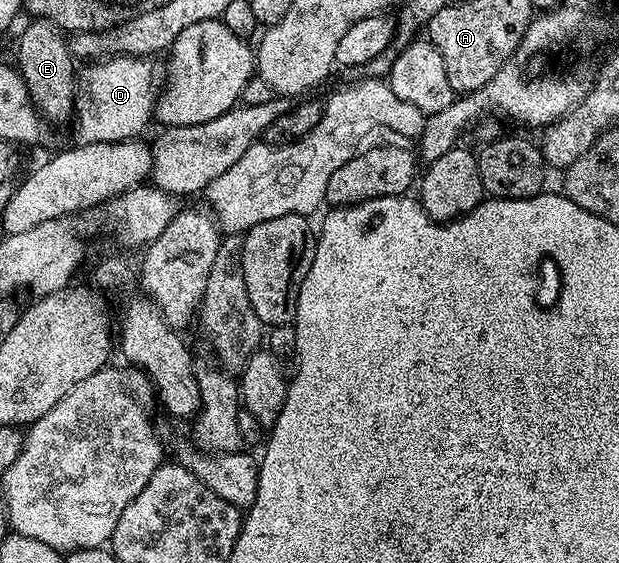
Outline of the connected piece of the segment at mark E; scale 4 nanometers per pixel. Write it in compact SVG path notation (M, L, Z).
M38 17L19 35L19 63L17 70L22 75L31 94L31 102L35 104L40 116L52 124L63 123L75 113L75 97L77 94L77 67L73 47L63 40L64 32L49 19Z

